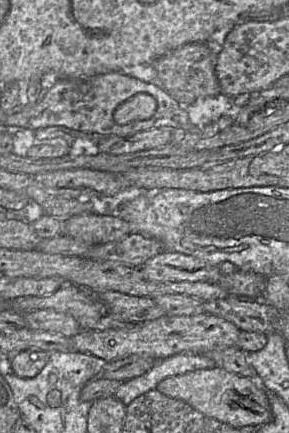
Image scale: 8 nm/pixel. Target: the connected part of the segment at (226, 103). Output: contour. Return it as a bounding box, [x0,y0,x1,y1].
[186,93,238,128]

